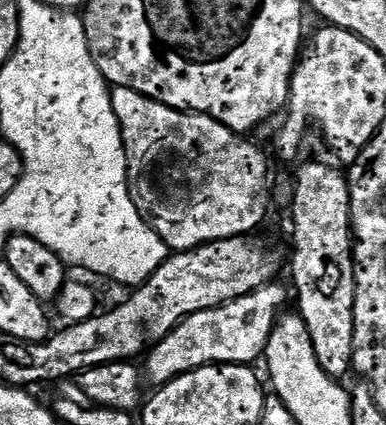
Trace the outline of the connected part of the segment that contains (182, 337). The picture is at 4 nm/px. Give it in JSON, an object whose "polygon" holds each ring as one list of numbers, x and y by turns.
{"polygon":[[278,284,265,285,240,299,185,317,145,354,145,380,157,387,205,365,250,365,257,357,259,360,266,352,275,323,287,308,286,289]]}

